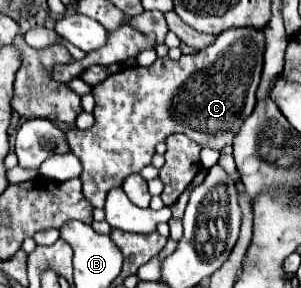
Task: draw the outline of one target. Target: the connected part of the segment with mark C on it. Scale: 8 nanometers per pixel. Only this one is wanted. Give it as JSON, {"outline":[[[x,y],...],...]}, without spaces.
{"outline":[[[231,27],[219,33],[217,39],[207,45],[207,49],[201,49],[193,55],[181,55],[181,59],[177,61],[173,61],[169,55],[157,57],[151,67],[127,67],[119,73],[109,75],[103,83],[93,87],[95,125],[87,131],[67,131],[69,147],[83,163],[83,195],[95,207],[103,209],[107,193],[115,187],[121,187],[125,177],[129,177],[131,173],[139,173],[145,165],[149,165],[155,155],[155,145],[165,141],[173,133],[183,133],[189,139],[197,141],[201,147],[223,149],[225,145],[231,145],[241,123],[251,115],[255,107],[255,91],[263,69],[263,51],[263,29]]]}

